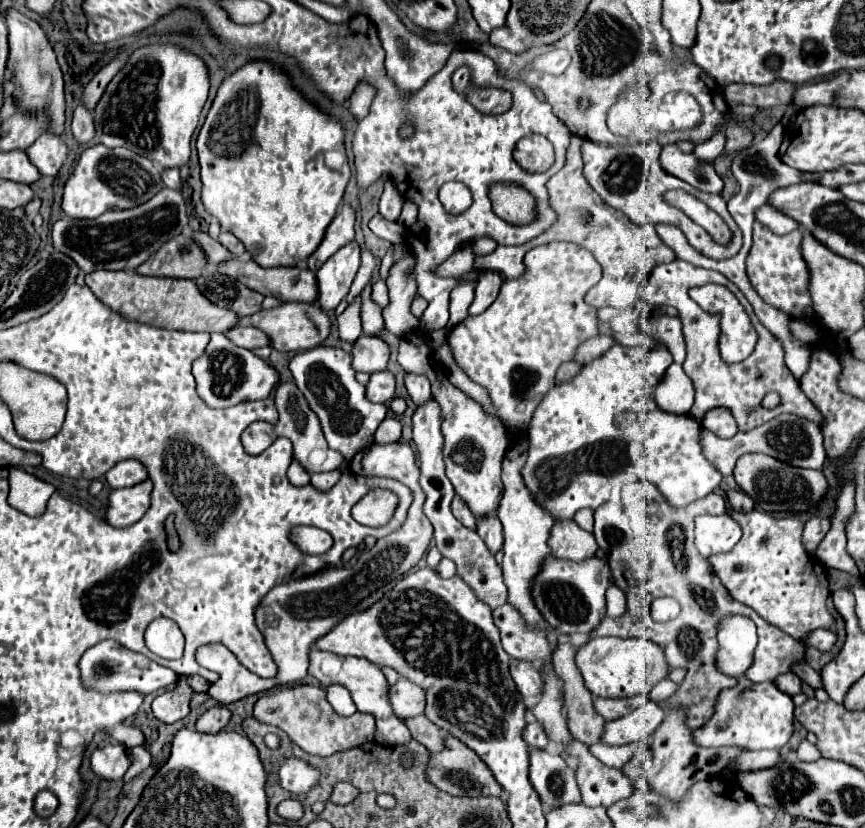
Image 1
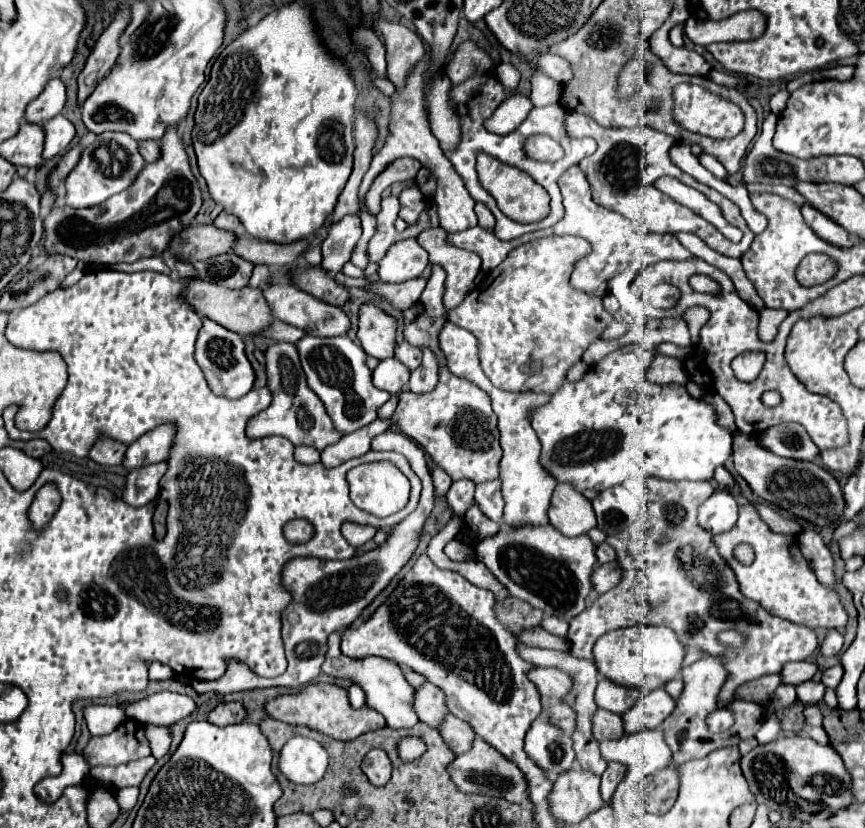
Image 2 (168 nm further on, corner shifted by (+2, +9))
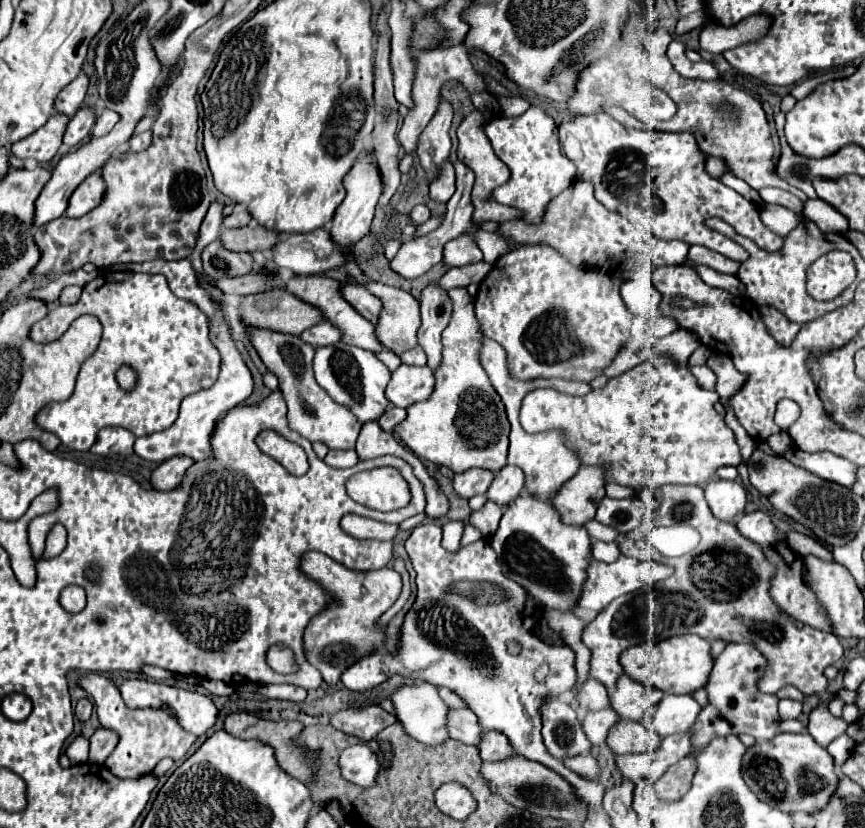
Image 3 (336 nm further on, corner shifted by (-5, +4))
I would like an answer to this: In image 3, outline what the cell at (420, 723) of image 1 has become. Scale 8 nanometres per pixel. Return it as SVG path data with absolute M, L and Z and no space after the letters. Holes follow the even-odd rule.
M487 730L481 734L481 744L479 748L479 756L483 760L503 760L507 756L513 756L513 748L507 742L507 738L501 732L495 730Z

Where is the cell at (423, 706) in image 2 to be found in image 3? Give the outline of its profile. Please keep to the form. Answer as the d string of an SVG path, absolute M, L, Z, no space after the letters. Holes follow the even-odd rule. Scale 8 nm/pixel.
M449 708L449 720L447 720L447 732L449 738L459 740L463 744L477 746L481 740L481 726L477 724L477 716L469 708Z

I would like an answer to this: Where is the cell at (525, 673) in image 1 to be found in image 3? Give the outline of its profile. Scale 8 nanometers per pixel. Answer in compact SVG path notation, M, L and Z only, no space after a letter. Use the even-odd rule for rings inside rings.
M589 678L583 684L579 684L575 700L577 700L579 708L583 708L583 710L601 710L601 708L609 706L607 688L601 682L597 682L595 678Z

